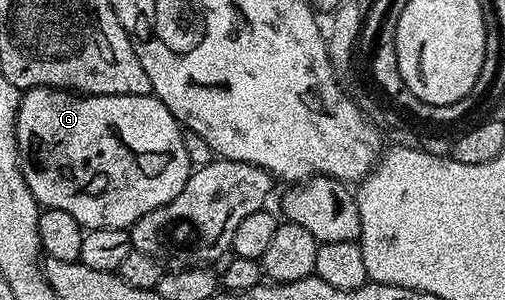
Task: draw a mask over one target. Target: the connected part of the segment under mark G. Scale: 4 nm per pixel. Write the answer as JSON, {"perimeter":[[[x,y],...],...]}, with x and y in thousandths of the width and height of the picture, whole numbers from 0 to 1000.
{"perimeter":[[[69,287],[63,300],[46,303],[40,357],[32,377],[32,493],[40,533],[40,570],[71,657],[87,693],[123,693],[123,707],[139,707],[154,747],[174,767],[194,760],[234,760],[253,767],[273,730],[289,720],[289,707],[305,707],[305,693],[321,693],[321,680],[337,680],[352,640],[368,613],[376,577],[368,493],[360,480],[364,433],[349,390],[321,347],[321,333],[301,313],[281,320],[202,320],[200,313],[154,313],[141,300],[109,300],[103,287]]]}

